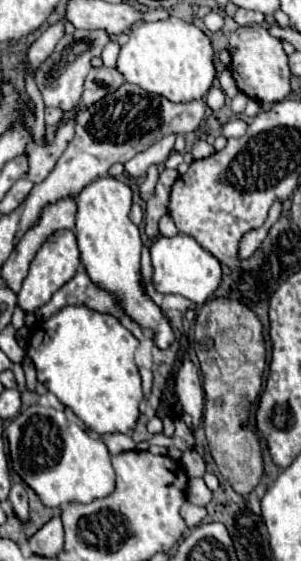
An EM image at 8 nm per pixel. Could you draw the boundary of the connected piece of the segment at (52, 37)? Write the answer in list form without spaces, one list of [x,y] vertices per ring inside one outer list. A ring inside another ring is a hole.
[[[64,20],[56,22],[54,26],[50,26],[46,32],[42,32],[42,36],[30,46],[28,50],[28,60],[34,68],[40,66],[40,62],[44,62],[44,58],[48,58],[48,54],[52,54],[56,42],[64,36]]]

